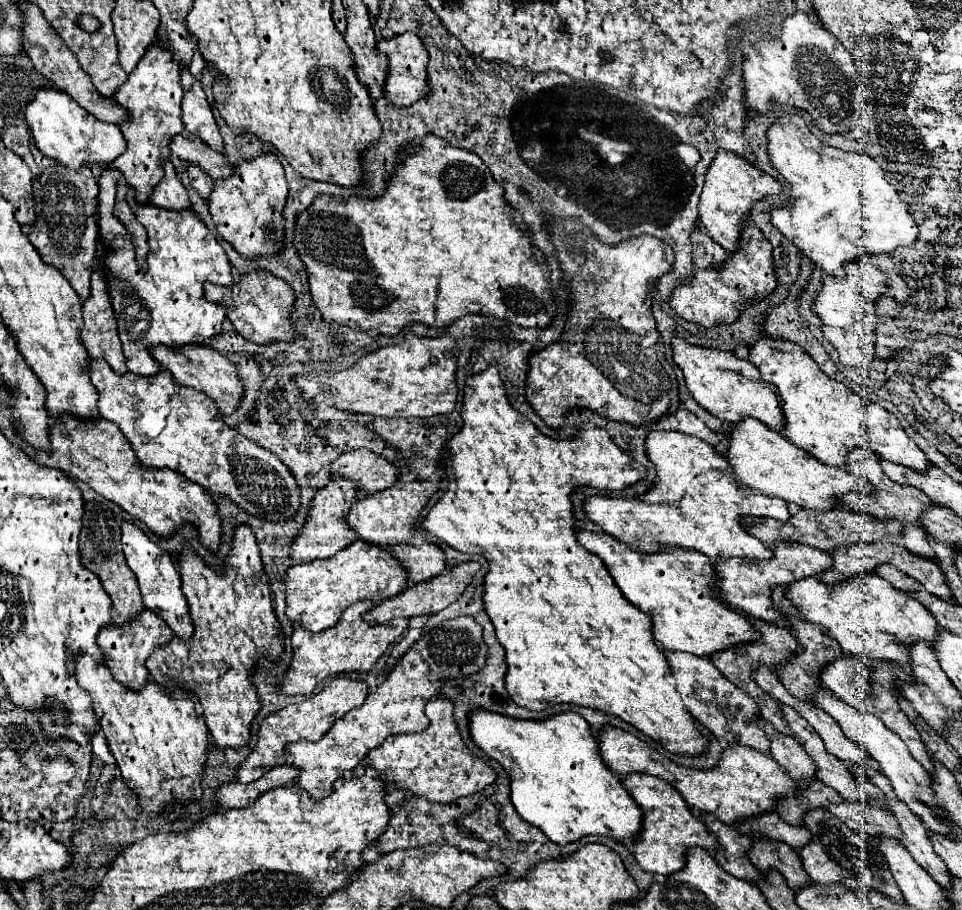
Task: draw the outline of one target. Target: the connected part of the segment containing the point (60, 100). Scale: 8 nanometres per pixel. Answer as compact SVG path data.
M40 90L26 106L26 120L38 150L72 170L80 170L82 166L92 164L110 164L126 150L126 140L116 124L100 122L60 90Z

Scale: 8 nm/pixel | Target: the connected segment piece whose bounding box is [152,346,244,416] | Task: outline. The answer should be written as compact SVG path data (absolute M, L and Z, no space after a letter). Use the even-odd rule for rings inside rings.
M156 346L152 354L158 362L162 362L166 370L172 372L174 382L182 386L190 386L198 392L204 392L208 398L212 398L222 416L232 414L240 406L242 396L244 396L244 386L238 378L236 366L234 362L230 362L228 358L224 358L210 346L182 346L182 350L170 350L168 346Z

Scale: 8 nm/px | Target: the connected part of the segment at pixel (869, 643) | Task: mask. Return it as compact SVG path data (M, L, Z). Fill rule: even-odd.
M878 574L854 576L842 586L826 586L816 578L806 578L806 582L794 582L788 588L790 598L802 606L802 614L810 622L820 624L834 640L846 650L846 654L858 654L874 660L888 660L900 668L910 668L908 648L916 642L934 644L940 634L940 626L934 616L914 598L894 590L890 582L882 580Z

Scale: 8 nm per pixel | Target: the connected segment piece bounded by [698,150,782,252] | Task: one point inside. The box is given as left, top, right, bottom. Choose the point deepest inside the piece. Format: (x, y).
(733, 186)

